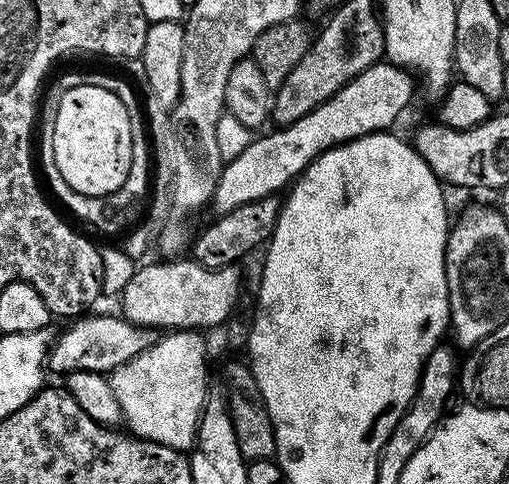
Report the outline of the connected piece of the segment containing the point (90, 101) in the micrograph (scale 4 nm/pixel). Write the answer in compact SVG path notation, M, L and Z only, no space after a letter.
M76 83L60 95L55 122L51 125L49 152L57 159L57 171L61 171L61 176L73 186L73 191L98 197L117 191L117 187L125 183L132 151L129 115L113 91Z

